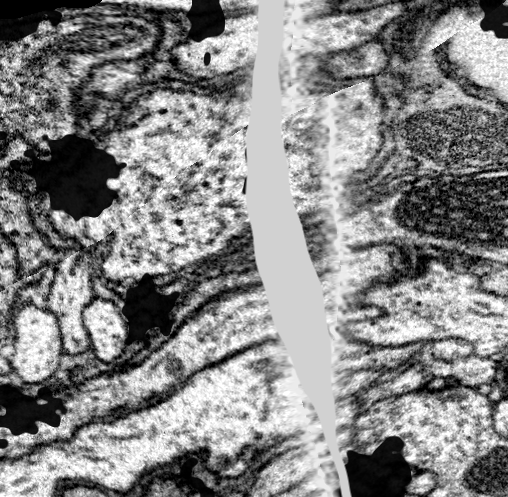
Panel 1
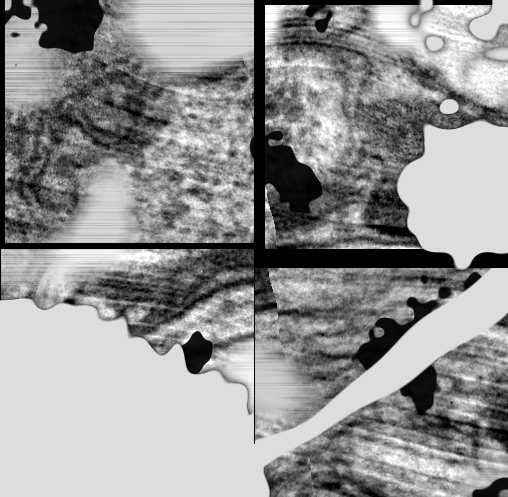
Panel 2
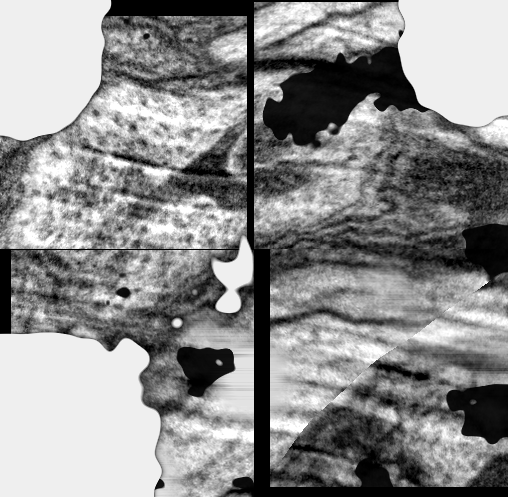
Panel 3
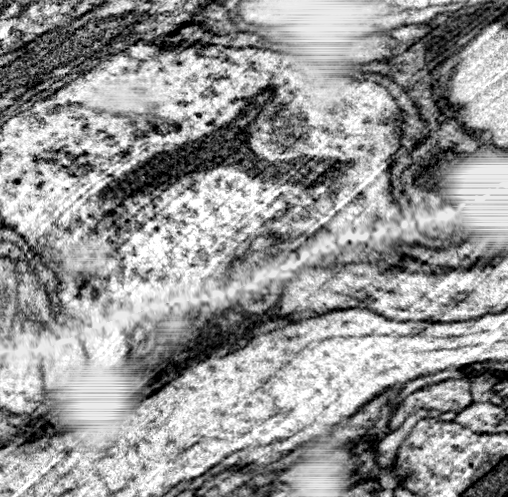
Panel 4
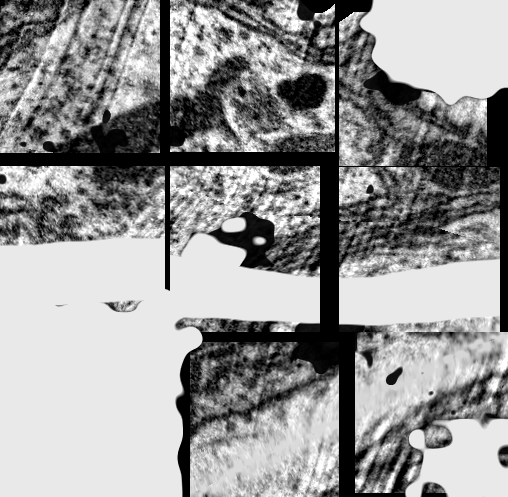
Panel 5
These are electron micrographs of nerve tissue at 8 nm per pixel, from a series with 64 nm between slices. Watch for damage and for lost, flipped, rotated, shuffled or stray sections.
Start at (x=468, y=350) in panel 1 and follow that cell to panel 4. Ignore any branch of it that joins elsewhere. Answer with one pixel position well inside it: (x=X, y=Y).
(x=446, y=396)

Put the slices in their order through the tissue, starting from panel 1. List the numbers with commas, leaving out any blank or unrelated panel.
1, 2, 3, 4, 5

